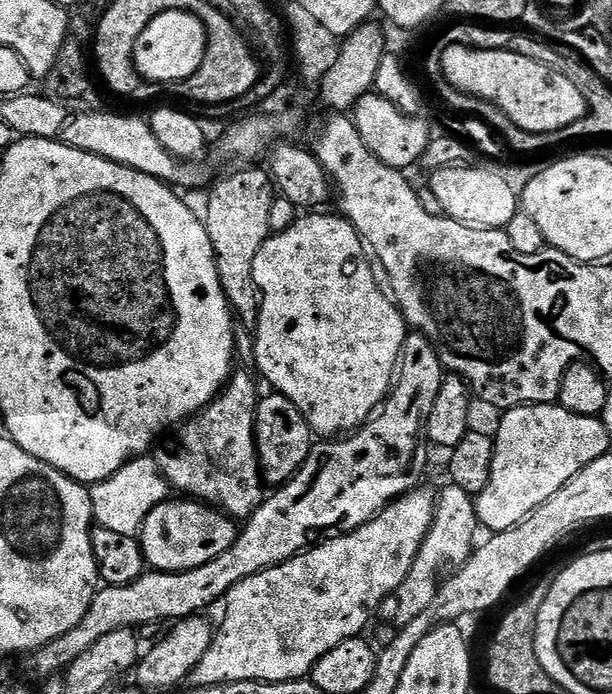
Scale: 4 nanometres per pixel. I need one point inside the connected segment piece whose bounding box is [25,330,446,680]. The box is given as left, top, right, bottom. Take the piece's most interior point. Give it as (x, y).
(344, 482)

